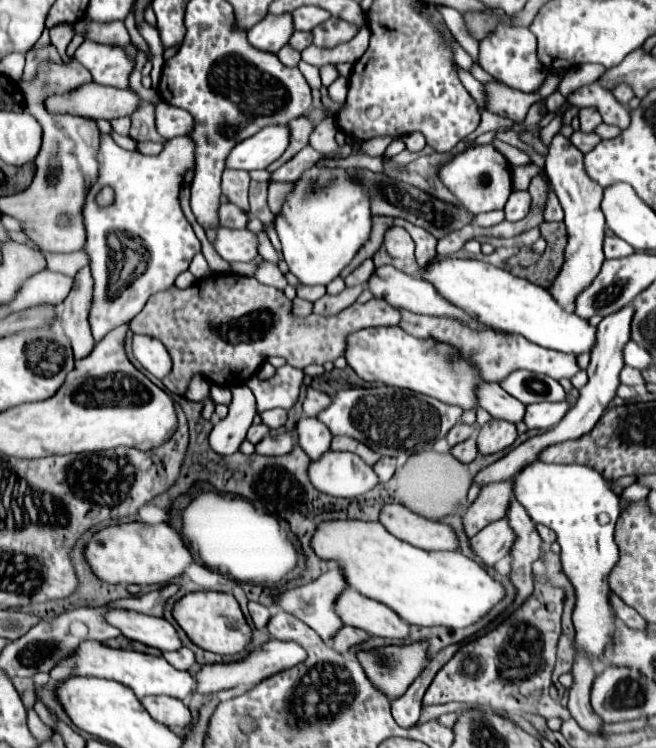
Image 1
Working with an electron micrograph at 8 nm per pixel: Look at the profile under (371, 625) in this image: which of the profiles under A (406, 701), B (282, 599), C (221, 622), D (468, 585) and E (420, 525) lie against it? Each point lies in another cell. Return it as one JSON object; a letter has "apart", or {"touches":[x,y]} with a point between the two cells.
{"A":"apart","B":{"touches":[335,609]},"C":"apart","D":{"touches":[380,602]},"E":"apart"}

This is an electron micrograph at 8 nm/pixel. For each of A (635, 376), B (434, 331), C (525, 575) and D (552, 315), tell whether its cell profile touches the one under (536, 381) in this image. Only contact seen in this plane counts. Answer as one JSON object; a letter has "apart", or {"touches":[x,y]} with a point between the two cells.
{"A":"apart","B":{"touches":[532,371]},"C":"apart","D":"apart"}

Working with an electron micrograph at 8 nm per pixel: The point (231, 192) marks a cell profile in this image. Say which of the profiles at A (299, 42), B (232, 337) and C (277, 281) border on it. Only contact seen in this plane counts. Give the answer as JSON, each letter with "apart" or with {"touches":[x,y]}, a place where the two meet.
{"A":"apart","B":"apart","C":"apart"}

